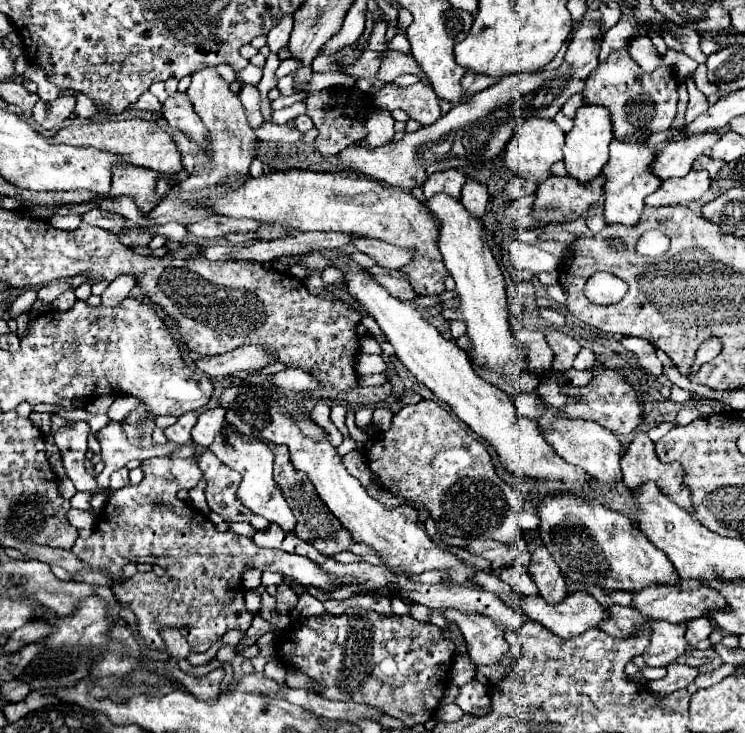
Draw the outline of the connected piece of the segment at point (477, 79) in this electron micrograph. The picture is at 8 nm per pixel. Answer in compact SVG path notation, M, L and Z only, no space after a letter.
M466 73L464 79L462 79L462 85L464 85L464 89L466 89L468 95L474 95L474 93L478 93L478 91L488 89L488 87L494 85L496 81L498 81L496 77L480 77L480 73L478 73L478 75Z

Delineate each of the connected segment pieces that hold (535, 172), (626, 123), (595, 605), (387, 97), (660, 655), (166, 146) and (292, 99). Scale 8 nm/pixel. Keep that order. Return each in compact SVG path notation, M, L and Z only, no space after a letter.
M528 119L520 123L520 129L516 129L512 141L506 145L506 165L522 177L544 181L550 177L550 165L564 159L564 131L554 121L540 121L540 119Z
M628 49L614 51L606 63L598 65L590 77L586 79L586 87L582 95L572 95L564 107L562 113L566 117L574 117L576 107L586 105L602 105L612 113L612 125L614 125L614 137L618 141L624 141L628 135L636 131L648 131L660 133L672 125L672 119L676 115L676 103L678 103L678 79L672 69L658 69L654 73L646 73L640 69L640 65L628 55Z
M576 591L554 607L538 595L524 597L522 607L530 619L542 623L562 639L578 637L580 633L598 627L600 621L610 617L608 611L586 591Z
M416 83L410 87L398 87L398 85L384 85L372 95L374 105L384 109L384 105L394 105L396 109L404 109L410 119L432 125L440 117L440 101L430 85Z
M652 621L650 623L652 635L650 645L644 651L644 661L650 667L668 667L680 655L686 653L688 641L684 637L686 623L668 623L668 621Z
M102 119L94 123L80 123L80 125L68 125L56 131L52 137L52 143L60 145L72 145L72 147L94 147L100 151L110 151L120 157L124 157L128 163L138 167L148 167L158 173L176 175L182 171L180 153L176 149L174 139L158 127L156 121L144 121L144 119Z
M300 91L299 93L294 93L290 96L282 96L278 97L278 99L271 102L271 107L273 110L280 110L286 107L291 106L292 104L304 101L308 95L308 92Z

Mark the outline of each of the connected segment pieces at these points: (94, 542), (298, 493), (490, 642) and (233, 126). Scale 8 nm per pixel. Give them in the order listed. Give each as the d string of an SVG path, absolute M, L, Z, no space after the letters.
M192 443L182 445L168 457L154 457L154 459L144 461L142 471L144 471L142 483L138 487L126 485L120 491L112 491L108 495L108 503L96 517L94 533L88 539L78 539L74 543L72 553L80 561L88 563L90 571L74 573L72 581L84 581L88 585L112 587L114 581L122 575L122 567L126 563L150 563L150 565L160 565L160 567L168 569L168 575L162 575L162 577L158 577L154 573L138 571L134 577L124 579L122 585L116 585L112 589L116 601L122 605L128 605L128 609L134 611L134 615L138 619L138 633L144 639L146 647L150 647L154 651L164 651L164 649L160 649L160 629L164 629L166 625L176 625L180 629L186 629L184 637L196 653L206 653L230 629L246 631L248 623L236 623L234 599L236 599L236 591L240 587L240 575L248 567L288 575L290 579L294 579L306 587L322 587L322 589L330 587L330 577L308 557L286 553L280 549L262 549L262 547L254 545L252 539L240 537L232 531L220 533L214 529L210 519L196 517L194 507L190 507L188 503L184 503L176 497L176 493L180 489L194 487L202 479L200 467L196 467L196 449L192 449Z
M262 439L262 443L266 443L274 453L274 477L296 517L296 529L294 529L296 537L310 543L316 551L320 551L322 555L328 555L328 557L336 555L340 551L346 551L354 543L354 539L340 525L340 521L330 513L330 509L320 501L316 489L312 489L312 481L308 481L308 477L304 477L302 473L296 473L296 469L292 469L288 449L284 449L284 445L272 445L270 441L264 441L264 439Z
M446 609L442 615L446 615L448 621L454 621L462 629L462 635L468 643L470 661L476 667L496 665L508 653L508 641L492 619L478 613L466 615L456 609Z
M204 67L192 75L192 83L186 91L194 103L194 111L200 115L204 121L208 133L210 133L210 145L208 145L208 163L206 165L196 165L194 171L187 179L180 183L180 189L196 191L196 189L208 189L218 185L220 181L228 181L232 187L238 187L240 183L236 181L238 175L246 177L250 163L256 155L256 135L248 127L244 107L238 99L236 93L228 89L228 83L218 75L216 67Z

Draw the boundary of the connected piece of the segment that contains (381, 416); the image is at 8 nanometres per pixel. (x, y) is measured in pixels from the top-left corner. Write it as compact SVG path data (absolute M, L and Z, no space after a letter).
M376 407L374 415L372 415L372 421L380 427L380 431L392 427L392 411L386 409L386 407Z

